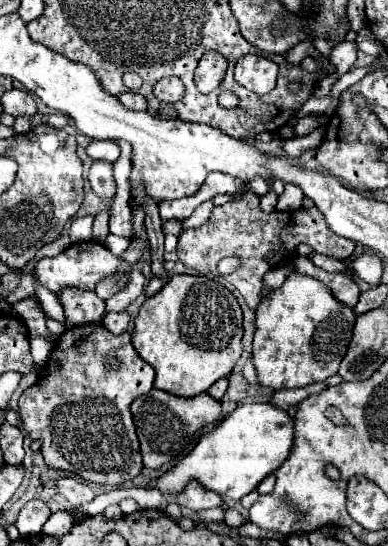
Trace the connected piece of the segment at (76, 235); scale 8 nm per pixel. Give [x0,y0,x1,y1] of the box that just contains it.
[69,216,93,244]

